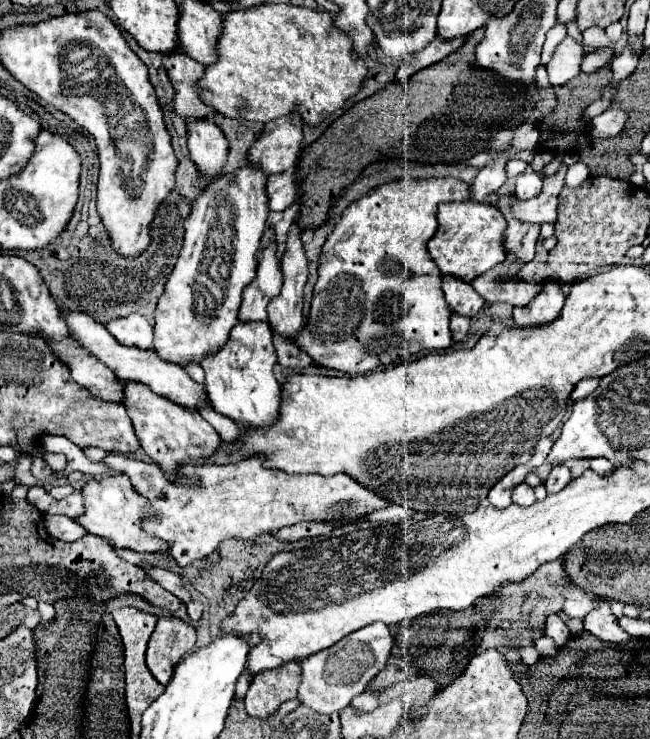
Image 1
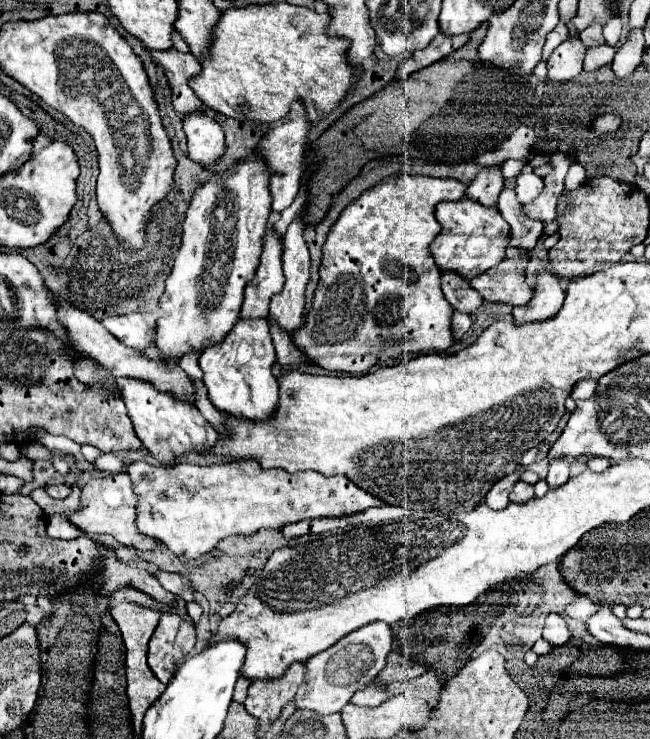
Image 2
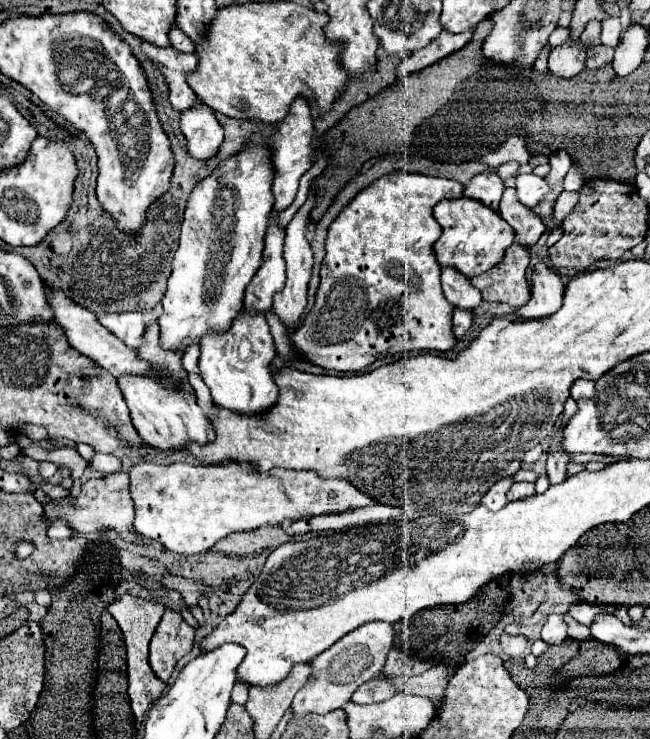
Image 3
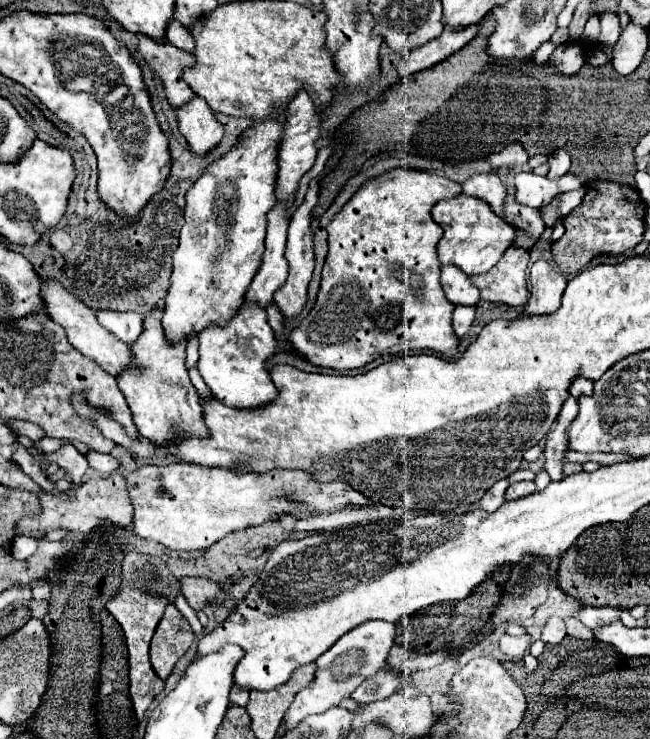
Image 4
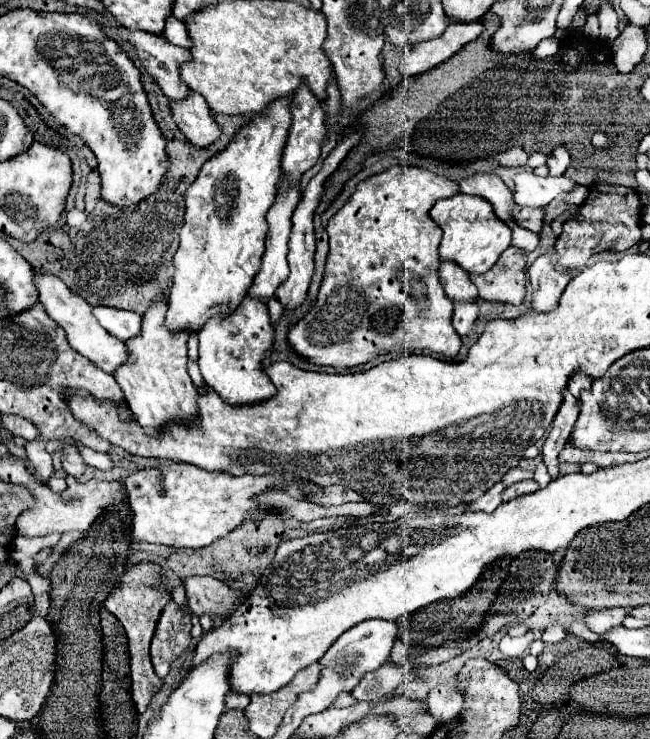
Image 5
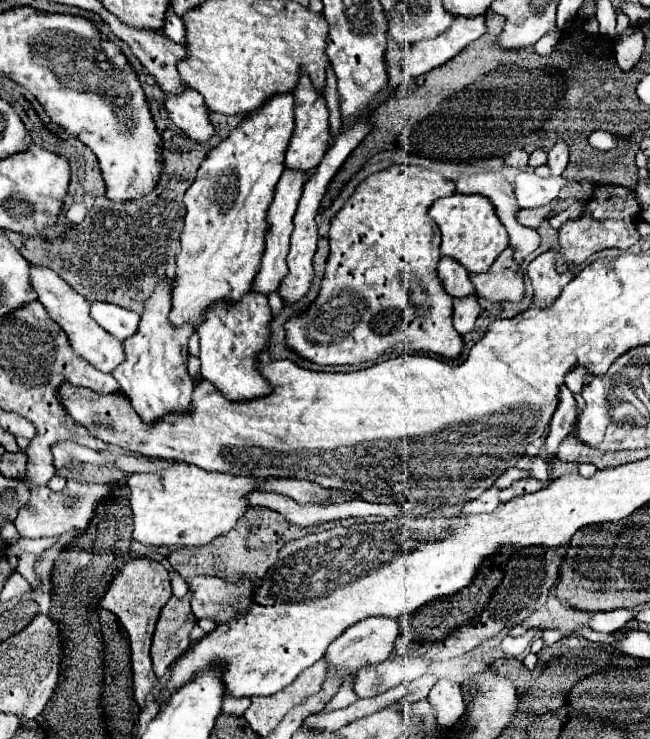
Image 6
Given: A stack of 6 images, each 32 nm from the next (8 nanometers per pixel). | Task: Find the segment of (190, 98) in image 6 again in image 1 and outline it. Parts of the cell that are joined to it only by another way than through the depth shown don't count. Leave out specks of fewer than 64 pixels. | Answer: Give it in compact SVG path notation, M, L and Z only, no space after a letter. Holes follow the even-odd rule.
M210 118L206 122L188 122L188 150L190 158L196 162L200 174L206 178L216 178L222 172L228 154L228 142Z

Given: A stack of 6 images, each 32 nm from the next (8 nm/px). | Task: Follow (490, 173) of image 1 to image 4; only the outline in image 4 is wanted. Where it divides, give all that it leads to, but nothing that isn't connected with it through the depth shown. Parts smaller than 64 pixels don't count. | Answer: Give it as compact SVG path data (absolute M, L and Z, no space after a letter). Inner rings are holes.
M478 174L478 176L472 176L466 182L462 182L462 192L468 194L468 196L482 198L484 202L488 202L492 206L492 210L500 218L504 218L504 202L506 202L508 190L502 184L502 180L498 178L498 174Z

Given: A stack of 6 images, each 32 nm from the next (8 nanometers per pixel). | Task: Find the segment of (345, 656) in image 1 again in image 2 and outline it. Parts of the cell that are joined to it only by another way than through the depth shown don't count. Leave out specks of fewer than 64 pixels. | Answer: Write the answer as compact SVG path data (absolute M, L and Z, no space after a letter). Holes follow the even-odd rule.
M370 622L370 626L362 626L362 630L354 630L338 642L338 646L330 646L322 654L310 658L306 662L306 680L296 694L296 710L314 710L318 714L332 714L342 710L346 702L350 702L352 694L360 690L364 684L372 682L386 664L386 656L392 648L392 630L386 622Z

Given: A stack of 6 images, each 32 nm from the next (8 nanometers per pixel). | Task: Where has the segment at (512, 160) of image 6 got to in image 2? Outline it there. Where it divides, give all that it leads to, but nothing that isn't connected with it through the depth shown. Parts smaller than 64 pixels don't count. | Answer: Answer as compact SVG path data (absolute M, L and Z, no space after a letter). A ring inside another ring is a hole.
M520 126L508 140L504 140L500 144L500 148L496 148L494 152L486 152L486 154L478 156L476 162L482 166L500 166L502 162L506 162L510 158L526 162L526 156L530 152L530 146L534 144L534 140L536 140L536 134L530 128Z

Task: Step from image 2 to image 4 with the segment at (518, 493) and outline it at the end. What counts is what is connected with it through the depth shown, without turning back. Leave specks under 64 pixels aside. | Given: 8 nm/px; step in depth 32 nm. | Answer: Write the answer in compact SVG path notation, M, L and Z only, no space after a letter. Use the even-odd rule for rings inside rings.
M516 482L506 490L504 498L506 500L516 500L516 498L522 498L522 496L528 496L528 494L534 494L534 492L536 492L534 482Z

